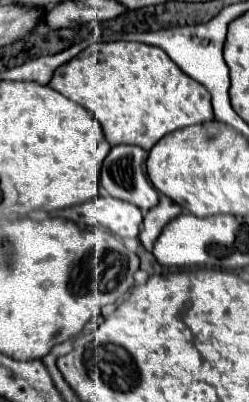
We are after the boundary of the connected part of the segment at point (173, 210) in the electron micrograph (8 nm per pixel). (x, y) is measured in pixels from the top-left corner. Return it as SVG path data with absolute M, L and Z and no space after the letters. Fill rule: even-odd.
M160 195L160 203L158 203L152 211L148 211L148 213L144 215L144 223L142 223L142 229L140 229L140 241L142 241L142 245L144 245L148 251L152 251L154 241L156 241L158 235L162 233L164 225L166 225L170 219L178 217L182 211L184 211L184 209L180 209L180 205L176 205L174 201L172 201L172 205L170 205L170 199L168 199L166 195Z

